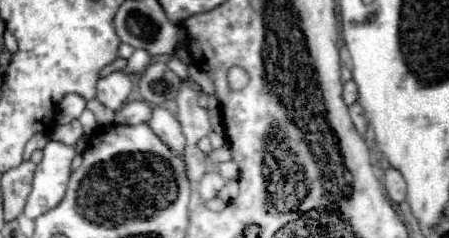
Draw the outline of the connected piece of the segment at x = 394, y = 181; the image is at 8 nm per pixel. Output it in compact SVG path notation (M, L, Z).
M392 167L386 169L384 185L386 185L386 191L388 191L392 201L396 201L396 203L404 201L404 197L406 197L406 183L404 183L404 177L402 177L400 171L396 171Z

